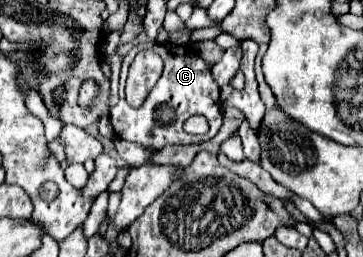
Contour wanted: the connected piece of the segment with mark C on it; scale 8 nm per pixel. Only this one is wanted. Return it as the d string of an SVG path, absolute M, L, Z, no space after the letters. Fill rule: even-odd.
M147 41L147 43L141 43L141 47L155 49L155 53L159 53L161 59L165 61L165 69L157 85L147 95L145 103L141 107L131 107L125 99L125 77L127 77L127 67L130 67L140 46L134 46L124 57L121 66L121 97L119 97L119 103L111 107L111 113L109 113L111 127L119 135L119 139L133 141L145 147L155 147L155 149L161 149L165 145L177 145L177 143L189 145L189 143L207 141L209 135L191 135L191 133L185 133L183 129L183 123L197 113L209 119L211 137L215 137L221 127L221 101L219 101L219 85L211 75L211 67L199 57L199 53L183 45L179 47L171 43L159 45L155 41Z

